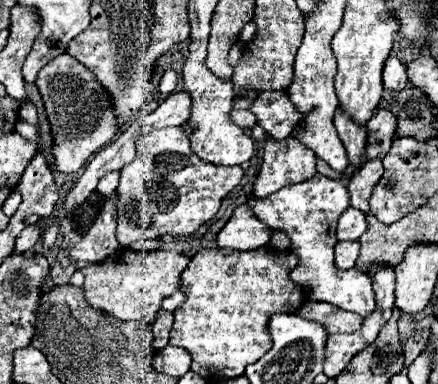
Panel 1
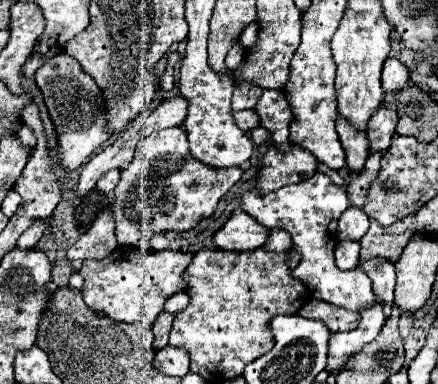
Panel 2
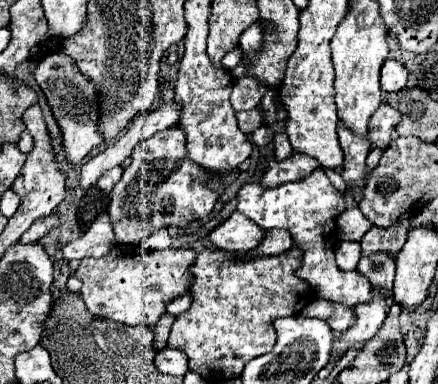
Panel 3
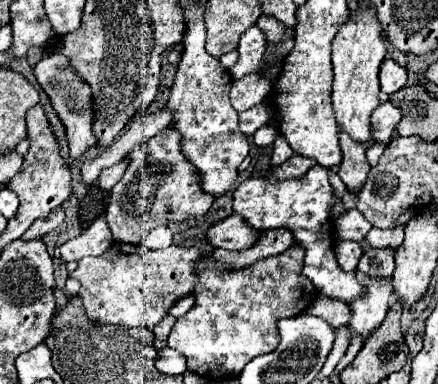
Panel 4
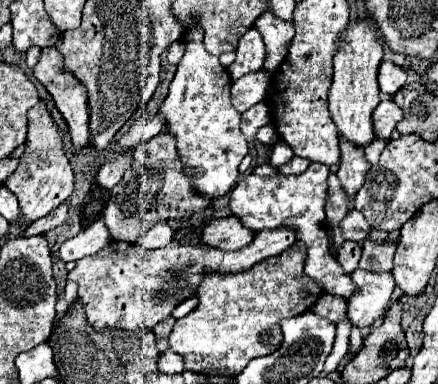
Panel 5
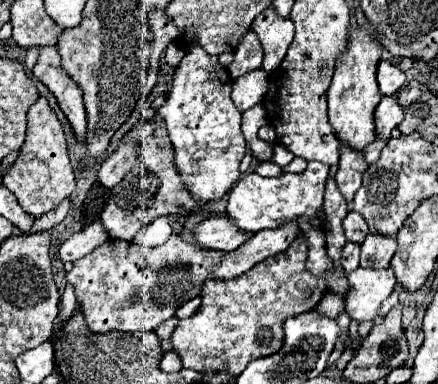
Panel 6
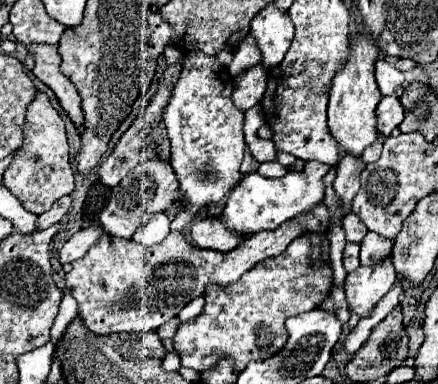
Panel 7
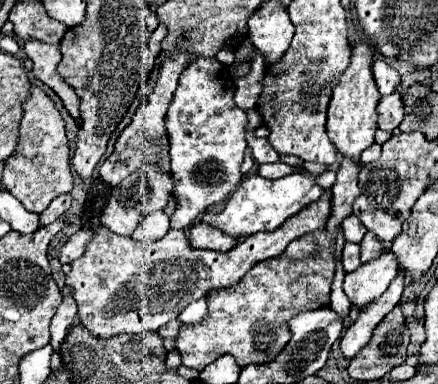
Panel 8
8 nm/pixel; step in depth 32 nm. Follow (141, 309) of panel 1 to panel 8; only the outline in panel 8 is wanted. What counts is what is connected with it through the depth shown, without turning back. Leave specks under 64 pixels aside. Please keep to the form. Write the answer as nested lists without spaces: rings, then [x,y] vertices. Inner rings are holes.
[[[324,190],[324,194],[320,196],[318,202],[308,204],[304,210],[300,210],[296,216],[288,218],[278,230],[274,232],[258,232],[252,234],[250,238],[246,238],[244,242],[236,244],[230,252],[212,252],[212,250],[194,250],[188,246],[188,238],[182,230],[174,230],[170,228],[168,234],[164,238],[160,238],[158,242],[152,242],[148,246],[144,246],[140,240],[132,238],[132,236],[118,236],[114,232],[110,232],[106,226],[102,224],[92,224],[90,218],[86,214],[80,216],[80,228],[84,230],[92,230],[92,240],[86,244],[84,254],[72,262],[72,270],[70,274],[66,274],[66,286],[70,286],[72,290],[72,298],[78,304],[78,318],[80,324],[96,338],[112,338],[116,334],[142,334],[142,332],[156,332],[158,328],[166,326],[170,320],[176,320],[180,316],[180,312],[194,300],[206,298],[210,292],[216,290],[224,290],[228,286],[234,286],[236,282],[240,282],[240,278],[258,262],[268,260],[268,258],[276,258],[280,256],[286,246],[308,234],[308,232],[316,232],[316,230],[324,230],[326,220],[332,212],[330,206],[330,192]]]

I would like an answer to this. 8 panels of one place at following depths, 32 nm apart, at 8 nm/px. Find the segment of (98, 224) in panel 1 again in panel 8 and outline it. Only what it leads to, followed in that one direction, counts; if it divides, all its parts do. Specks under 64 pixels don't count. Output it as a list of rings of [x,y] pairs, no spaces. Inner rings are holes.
[[[80,230],[74,236],[70,236],[68,242],[60,250],[60,264],[72,264],[76,258],[80,258],[84,254],[86,242],[90,238],[92,238],[92,234],[88,230]]]

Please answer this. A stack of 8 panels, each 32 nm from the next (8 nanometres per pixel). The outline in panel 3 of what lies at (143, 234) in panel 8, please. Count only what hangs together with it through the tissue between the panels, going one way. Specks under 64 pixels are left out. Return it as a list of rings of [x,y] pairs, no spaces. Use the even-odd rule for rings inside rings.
[[[158,228],[154,230],[148,238],[146,238],[146,246],[148,248],[156,248],[156,250],[164,250],[172,244],[172,236],[168,232],[168,228]]]

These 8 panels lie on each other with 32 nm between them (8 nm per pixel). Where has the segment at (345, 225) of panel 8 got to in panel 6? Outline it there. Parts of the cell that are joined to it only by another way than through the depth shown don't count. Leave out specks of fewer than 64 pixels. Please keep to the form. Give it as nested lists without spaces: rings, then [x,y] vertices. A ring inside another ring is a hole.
[[[350,210],[346,214],[342,226],[344,226],[344,234],[346,234],[348,242],[358,242],[360,244],[366,238],[366,234],[370,232],[368,226],[364,224],[364,218],[358,212],[354,212],[354,210]]]

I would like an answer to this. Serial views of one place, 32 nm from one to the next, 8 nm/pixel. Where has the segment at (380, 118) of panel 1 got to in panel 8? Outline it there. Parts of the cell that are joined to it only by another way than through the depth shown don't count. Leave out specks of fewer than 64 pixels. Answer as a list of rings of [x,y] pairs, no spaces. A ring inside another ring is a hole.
[[[400,86],[388,94],[382,96],[378,102],[378,128],[394,130],[404,118],[404,104],[402,104],[402,90]]]

